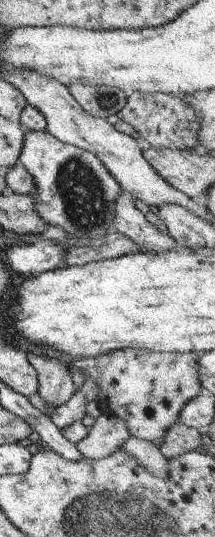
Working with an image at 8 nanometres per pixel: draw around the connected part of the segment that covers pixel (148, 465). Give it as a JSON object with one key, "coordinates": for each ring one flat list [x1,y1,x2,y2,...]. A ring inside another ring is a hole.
{"coordinates":[[129,437,118,446,118,450,132,456,148,474,152,474,156,478,166,478,168,476,167,460,160,454,154,444,150,444,146,440]]}

